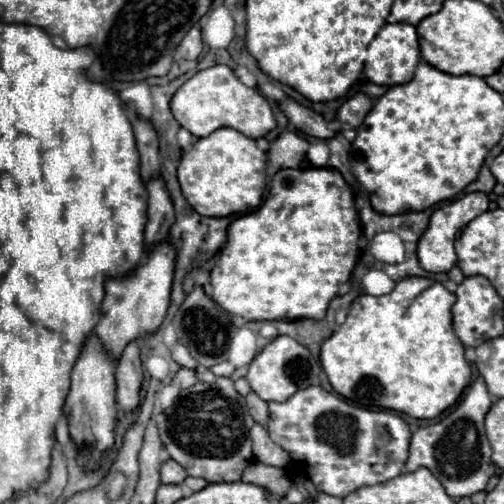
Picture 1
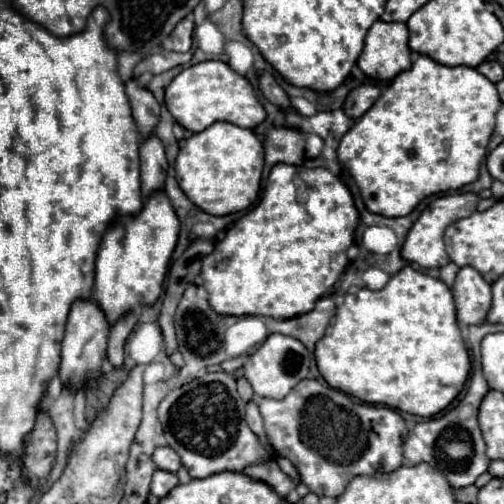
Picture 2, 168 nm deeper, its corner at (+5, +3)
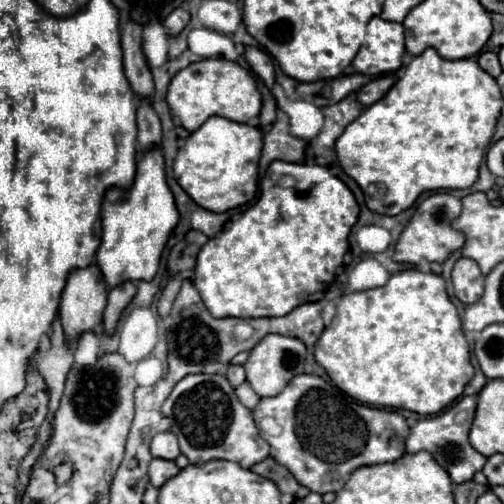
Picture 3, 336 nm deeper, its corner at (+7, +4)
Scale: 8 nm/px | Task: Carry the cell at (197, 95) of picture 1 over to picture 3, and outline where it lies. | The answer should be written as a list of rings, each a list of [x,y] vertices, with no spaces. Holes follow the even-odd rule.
[[[226,58],[200,60],[180,70],[170,82],[166,102],[170,106],[170,112],[180,120],[180,124],[188,132],[198,130],[210,116],[222,116],[234,122],[248,122],[260,114],[262,106],[260,92],[250,72]]]

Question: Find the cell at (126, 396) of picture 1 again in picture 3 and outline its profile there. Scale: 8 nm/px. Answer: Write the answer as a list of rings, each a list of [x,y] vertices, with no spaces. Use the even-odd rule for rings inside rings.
[[[126,282],[122,286],[116,286],[108,292],[108,306],[104,310],[104,332],[112,336],[116,332],[116,324],[124,312],[124,308],[132,302],[136,296],[136,284]]]

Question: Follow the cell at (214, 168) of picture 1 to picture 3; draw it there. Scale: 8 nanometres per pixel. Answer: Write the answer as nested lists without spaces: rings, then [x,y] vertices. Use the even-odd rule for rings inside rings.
[[[222,116],[208,118],[192,132],[174,160],[174,176],[178,184],[210,212],[226,212],[248,204],[258,190],[258,158],[262,150],[260,128],[238,124]]]

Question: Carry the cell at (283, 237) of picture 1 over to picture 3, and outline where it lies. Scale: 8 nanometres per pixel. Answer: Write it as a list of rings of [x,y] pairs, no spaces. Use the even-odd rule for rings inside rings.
[[[272,162],[262,184],[260,184],[260,198],[254,206],[250,206],[240,220],[236,220],[232,224],[230,230],[220,232],[218,236],[210,238],[204,248],[198,254],[198,262],[196,262],[196,276],[194,276],[194,286],[198,288],[204,306],[212,312],[212,316],[216,318],[226,318],[226,316],[236,316],[236,318],[260,318],[260,316],[286,316],[288,312],[292,312],[292,308],[300,306],[302,302],[306,302],[306,298],[318,290],[324,290],[330,286],[330,282],[336,276],[336,270],[343,265],[344,255],[349,250],[348,234],[352,230],[352,226],[358,220],[358,204],[352,196],[352,192],[346,188],[346,184],[342,180],[338,180],[336,176],[332,176],[324,166],[318,164],[292,164],[292,162]]]

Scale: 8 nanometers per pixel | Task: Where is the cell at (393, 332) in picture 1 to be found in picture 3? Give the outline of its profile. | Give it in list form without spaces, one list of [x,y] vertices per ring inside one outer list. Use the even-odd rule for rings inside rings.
[[[406,268],[392,274],[388,284],[380,288],[344,294],[336,306],[332,324],[324,328],[316,342],[314,356],[330,380],[354,400],[372,406],[406,408],[430,416],[454,402],[474,376],[470,348],[460,326],[458,310],[448,298],[444,278],[438,274],[424,274],[416,268]]]

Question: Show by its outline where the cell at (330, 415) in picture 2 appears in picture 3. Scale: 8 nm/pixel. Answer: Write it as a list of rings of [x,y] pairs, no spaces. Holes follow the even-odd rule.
[[[300,374],[296,376],[284,392],[272,398],[262,398],[258,406],[252,410],[254,422],[260,430],[260,436],[272,446],[270,456],[284,464],[296,476],[298,484],[306,486],[312,492],[326,494],[326,492],[340,492],[340,488],[346,484],[348,476],[360,468],[360,466],[372,466],[372,464],[386,464],[394,462],[400,456],[404,456],[404,440],[408,436],[408,424],[404,416],[400,416],[394,410],[384,408],[372,408],[358,404],[356,400],[350,400],[344,392],[340,392],[336,386],[326,382],[324,378],[316,374]]]

